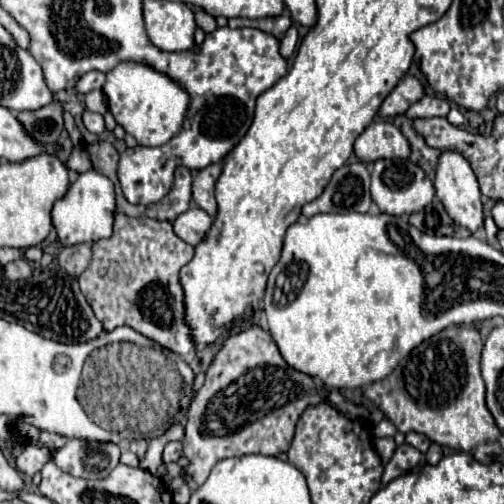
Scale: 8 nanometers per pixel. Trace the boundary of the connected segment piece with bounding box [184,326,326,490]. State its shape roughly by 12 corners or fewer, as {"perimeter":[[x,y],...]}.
{"perimeter":[[260,326],[230,336],[188,408],[186,484],[286,452],[326,390]]}

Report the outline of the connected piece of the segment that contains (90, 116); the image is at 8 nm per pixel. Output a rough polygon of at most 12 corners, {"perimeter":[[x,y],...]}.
{"perimeter":[[84,112],[84,126],[92,134],[102,134],[104,118],[96,112]]}

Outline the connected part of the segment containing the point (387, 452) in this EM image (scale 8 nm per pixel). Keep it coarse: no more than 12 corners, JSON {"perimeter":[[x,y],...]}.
{"perimeter":[[376,438],[382,462],[388,462],[396,448],[394,438]]}

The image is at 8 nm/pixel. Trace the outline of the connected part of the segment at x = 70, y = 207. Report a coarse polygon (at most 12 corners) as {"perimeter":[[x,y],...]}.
{"perimeter":[[98,172],[52,206],[60,244],[110,238],[116,200]]}

